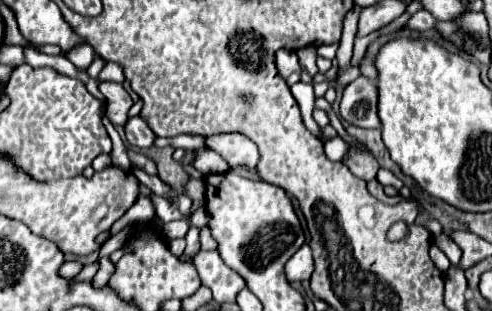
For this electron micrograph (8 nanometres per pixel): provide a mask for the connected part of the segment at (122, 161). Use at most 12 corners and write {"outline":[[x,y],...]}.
{"outline":[[102,112],[112,141],[112,165],[129,170],[131,162],[126,146],[113,124]]}

